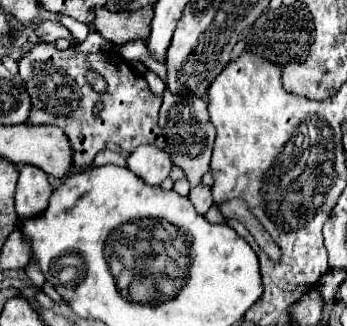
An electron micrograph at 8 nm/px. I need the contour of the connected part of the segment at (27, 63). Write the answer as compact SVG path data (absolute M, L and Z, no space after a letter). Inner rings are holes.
M39 43L19 59L19 75L33 101L29 123L61 127L73 145L73 163L77 169L87 169L93 157L109 145L127 153L133 153L139 145L165 147L165 135L157 123L161 97L153 95L147 81L113 51L87 55L71 47L59 51L53 43ZM89 71L99 73L107 81L105 93L97 93L89 85L85 79ZM99 99L101 111L95 113Z

